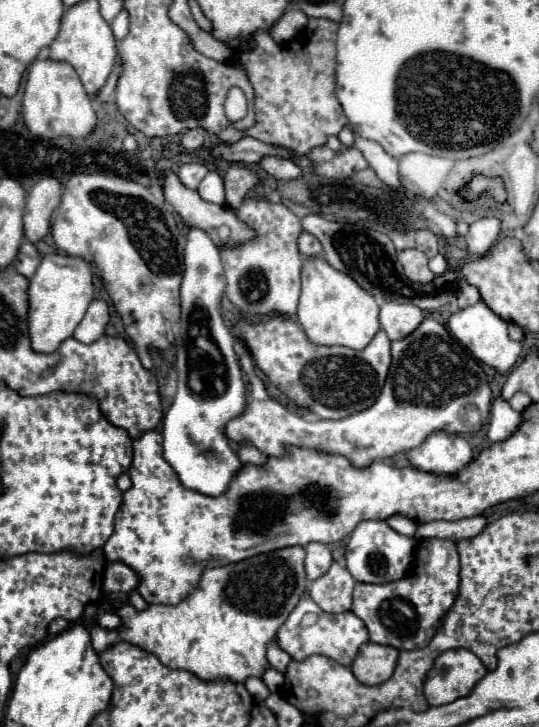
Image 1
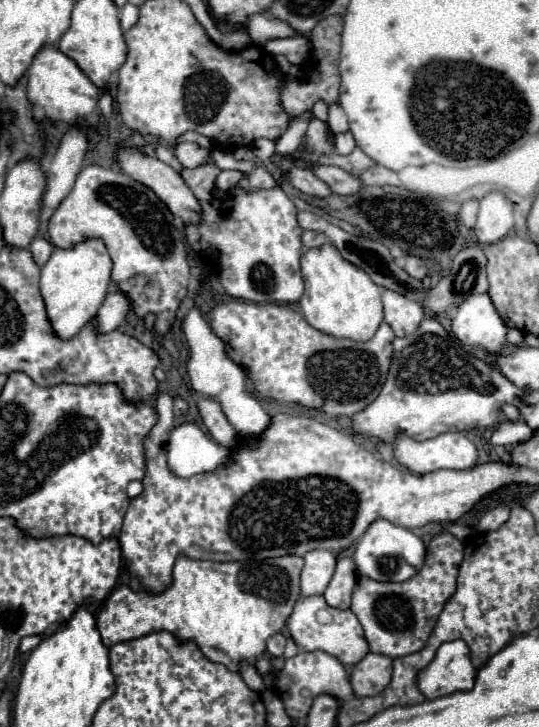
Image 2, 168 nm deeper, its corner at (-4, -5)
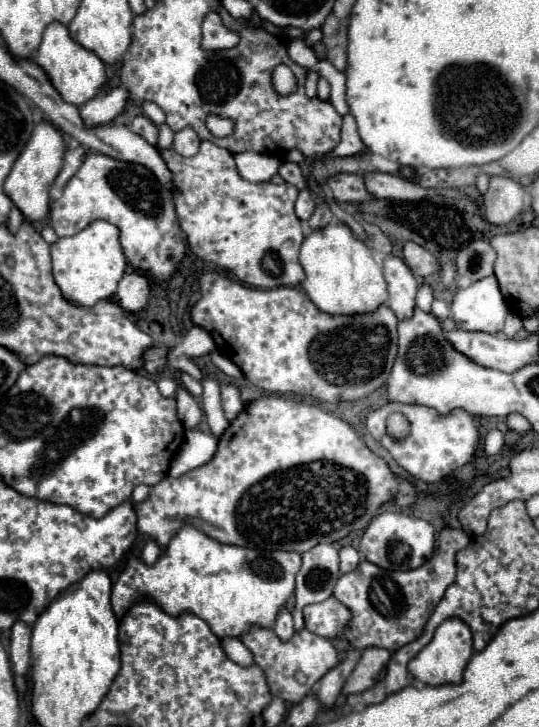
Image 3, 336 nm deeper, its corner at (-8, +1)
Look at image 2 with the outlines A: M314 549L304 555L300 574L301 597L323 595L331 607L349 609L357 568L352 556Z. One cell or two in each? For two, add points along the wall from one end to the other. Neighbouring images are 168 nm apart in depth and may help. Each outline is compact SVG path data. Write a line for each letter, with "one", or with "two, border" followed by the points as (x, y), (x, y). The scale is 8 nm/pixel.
A: two, border (338, 555), (333, 573), (323, 594)

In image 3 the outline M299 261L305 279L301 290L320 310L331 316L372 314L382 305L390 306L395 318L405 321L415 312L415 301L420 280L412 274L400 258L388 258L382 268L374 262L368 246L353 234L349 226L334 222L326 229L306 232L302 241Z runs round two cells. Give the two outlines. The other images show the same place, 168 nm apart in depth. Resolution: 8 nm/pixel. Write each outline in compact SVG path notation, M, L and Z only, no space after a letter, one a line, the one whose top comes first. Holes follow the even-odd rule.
M334 222L326 229L306 232L299 261L305 273L300 288L317 310L331 316L354 316L372 314L380 306L388 306L388 282L382 276L382 268L346 224Z
M388 258L384 262L384 278L388 282L388 306L394 311L395 318L409 320L415 312L420 280L400 258Z

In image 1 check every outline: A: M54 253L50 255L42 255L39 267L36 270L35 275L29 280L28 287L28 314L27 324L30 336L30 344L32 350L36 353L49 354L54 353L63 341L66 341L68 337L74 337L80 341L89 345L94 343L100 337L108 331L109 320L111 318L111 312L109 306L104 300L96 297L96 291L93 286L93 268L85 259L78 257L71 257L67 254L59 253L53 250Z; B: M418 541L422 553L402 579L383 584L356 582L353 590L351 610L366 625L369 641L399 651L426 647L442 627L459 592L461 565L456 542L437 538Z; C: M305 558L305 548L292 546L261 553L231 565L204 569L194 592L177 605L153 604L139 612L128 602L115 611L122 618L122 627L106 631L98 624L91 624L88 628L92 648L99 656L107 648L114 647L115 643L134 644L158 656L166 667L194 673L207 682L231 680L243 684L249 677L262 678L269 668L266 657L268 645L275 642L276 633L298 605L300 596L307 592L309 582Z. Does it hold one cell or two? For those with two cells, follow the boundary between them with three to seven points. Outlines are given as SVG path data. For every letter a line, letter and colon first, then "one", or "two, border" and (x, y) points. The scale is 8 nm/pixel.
A: two, border (96, 297), (87, 306), (72, 333), (73, 336)
B: one
C: one

